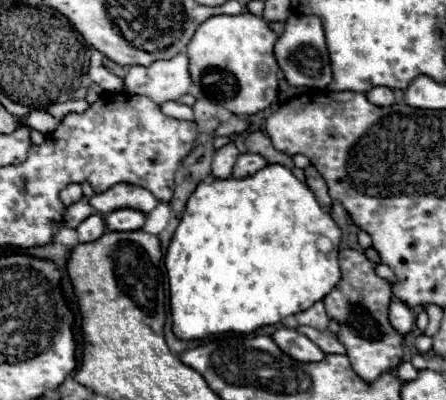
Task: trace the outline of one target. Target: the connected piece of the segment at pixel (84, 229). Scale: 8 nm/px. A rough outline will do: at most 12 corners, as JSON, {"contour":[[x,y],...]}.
{"contour":[[89,216],[77,228],[79,242],[95,242],[105,234],[105,222]]}

